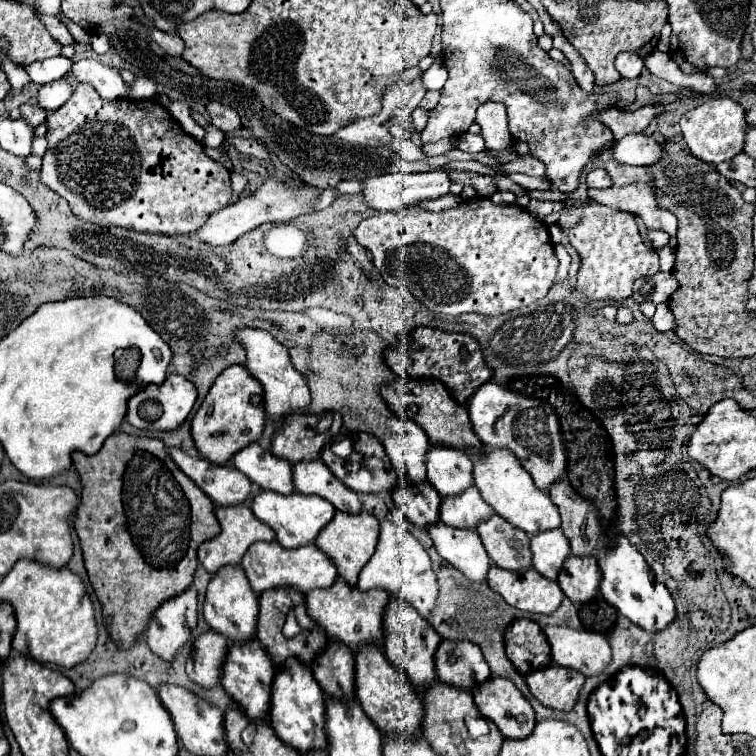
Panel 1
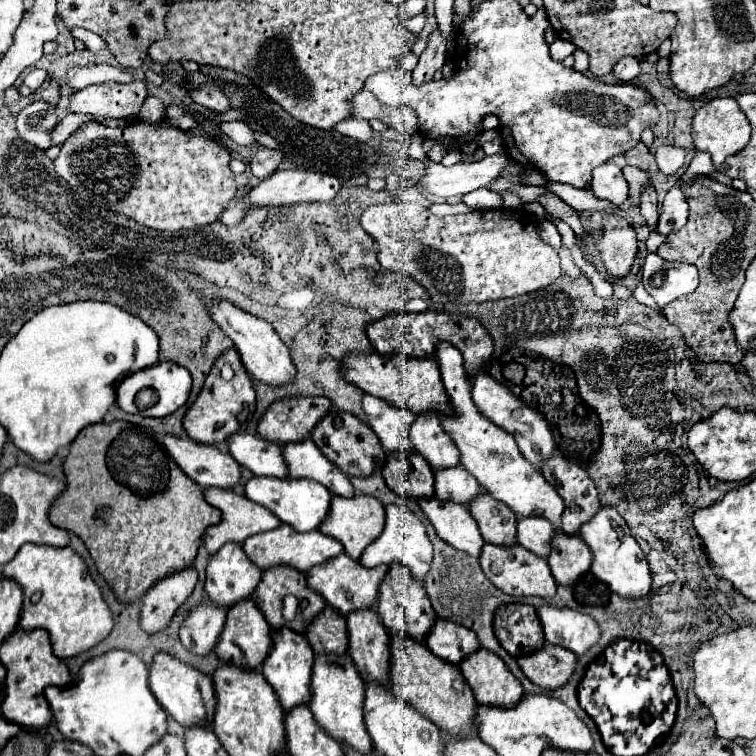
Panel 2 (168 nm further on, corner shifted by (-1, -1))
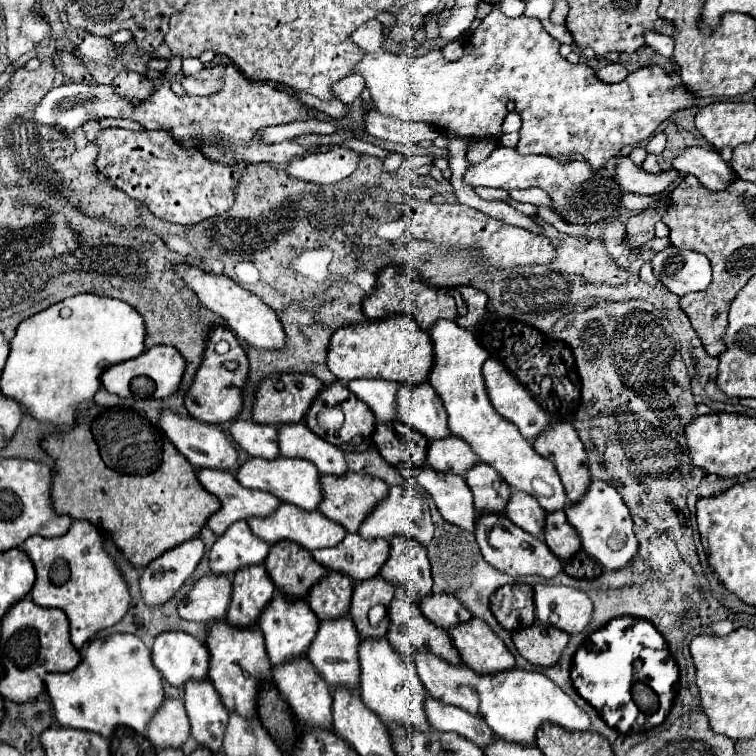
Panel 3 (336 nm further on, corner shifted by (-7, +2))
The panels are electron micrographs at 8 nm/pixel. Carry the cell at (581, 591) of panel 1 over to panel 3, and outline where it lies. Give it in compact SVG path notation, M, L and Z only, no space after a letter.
M556 511L556 513L548 513L546 515L544 535L546 535L546 545L552 549L552 553L562 563L568 563L582 549L580 535L568 523L564 511Z

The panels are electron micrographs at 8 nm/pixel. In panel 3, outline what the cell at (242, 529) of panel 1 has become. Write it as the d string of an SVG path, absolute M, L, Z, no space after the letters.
M198 471L198 479L204 485L204 489L210 491L212 495L216 495L222 503L220 511L216 511L206 523L218 537L224 535L226 529L236 521L248 521L252 517L270 517L276 511L276 507L280 507L280 501L276 497L268 495L266 491L252 491L252 489L242 487L230 471L228 473L226 471Z

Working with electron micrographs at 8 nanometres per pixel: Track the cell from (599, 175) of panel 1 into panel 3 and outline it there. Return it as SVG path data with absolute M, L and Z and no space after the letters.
M622 157L614 169L614 181L624 193L638 193L638 195L656 195L668 189L676 181L676 171L664 171L658 175L644 173L642 167L636 167L630 157Z

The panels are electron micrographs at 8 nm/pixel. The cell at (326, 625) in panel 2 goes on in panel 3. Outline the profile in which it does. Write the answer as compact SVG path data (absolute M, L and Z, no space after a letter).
M330 573L316 585L316 591L312 591L312 599L308 599L308 605L320 621L340 619L350 613L350 597L352 583L348 583L344 575Z

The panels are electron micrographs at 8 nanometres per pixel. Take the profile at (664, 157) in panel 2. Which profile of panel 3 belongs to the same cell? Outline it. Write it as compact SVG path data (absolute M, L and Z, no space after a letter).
M686 147L674 157L672 167L684 175L696 175L704 187L714 191L724 189L730 181L734 181L734 175L730 173L724 159L716 151L702 147Z

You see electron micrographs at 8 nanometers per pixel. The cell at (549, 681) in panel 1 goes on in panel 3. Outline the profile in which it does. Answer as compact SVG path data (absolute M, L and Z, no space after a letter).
M536 621L534 627L518 629L516 633L512 633L512 639L518 653L526 661L542 667L554 667L560 661L562 651L570 641L570 637L564 635L564 631L554 631L554 627L544 627L540 621Z

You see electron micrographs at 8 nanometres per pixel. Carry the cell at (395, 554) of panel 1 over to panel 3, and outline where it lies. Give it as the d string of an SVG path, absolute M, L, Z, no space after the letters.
M398 485L392 487L388 491L388 497L376 505L376 509L366 517L366 521L360 527L360 537L366 541L372 541L372 539L386 539L388 541L396 535L406 535L406 537L418 541L422 547L428 547L434 537L434 525L430 519L428 501L414 487L408 487L408 489L402 489Z

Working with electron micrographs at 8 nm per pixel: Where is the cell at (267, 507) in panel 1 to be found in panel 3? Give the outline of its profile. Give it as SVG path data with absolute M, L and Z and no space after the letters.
M278 457L274 461L264 461L264 459L248 459L236 473L236 479L256 491L268 491L274 497L278 497L282 503L296 505L302 511L316 511L320 501L324 499L322 485L320 485L320 473L316 467L304 459L284 459Z

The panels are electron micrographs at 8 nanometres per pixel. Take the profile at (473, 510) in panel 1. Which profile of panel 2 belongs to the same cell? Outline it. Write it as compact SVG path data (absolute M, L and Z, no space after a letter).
M454 466L450 470L436 470L434 480L436 480L434 494L440 500L470 504L482 492L476 478L464 466Z

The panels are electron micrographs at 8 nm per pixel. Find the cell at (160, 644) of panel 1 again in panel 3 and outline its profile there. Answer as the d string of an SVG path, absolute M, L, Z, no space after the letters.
M196 537L190 543L182 543L178 549L172 549L164 553L164 557L152 561L140 577L144 603L148 607L160 607L172 599L172 595L176 595L186 579L190 579L190 575L196 571L202 555L204 543L200 537Z

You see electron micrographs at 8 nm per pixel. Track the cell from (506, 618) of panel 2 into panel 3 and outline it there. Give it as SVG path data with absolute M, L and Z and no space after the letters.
M504 585L492 595L490 609L498 623L510 633L532 627L536 621L534 589L528 585Z

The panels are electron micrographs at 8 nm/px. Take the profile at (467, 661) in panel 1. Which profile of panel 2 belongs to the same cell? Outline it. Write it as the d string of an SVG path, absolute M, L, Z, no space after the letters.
M436 618L432 632L426 636L426 646L436 656L452 664L460 664L464 656L480 648L478 638L470 628L464 628L456 622L442 620L442 618Z

